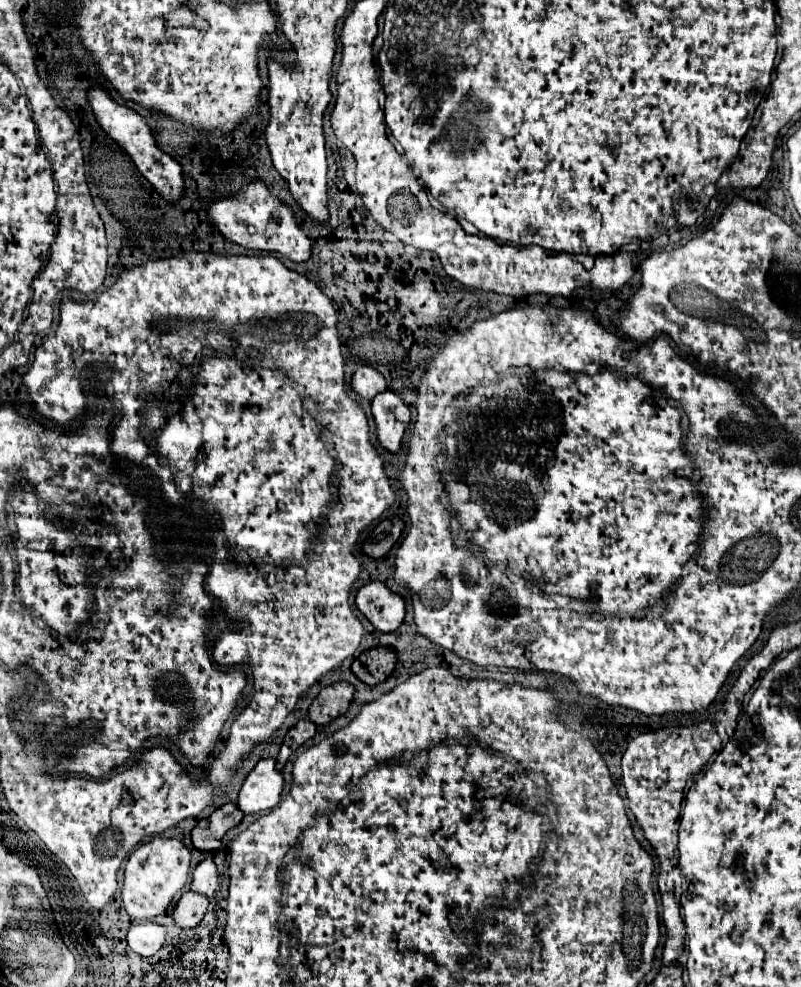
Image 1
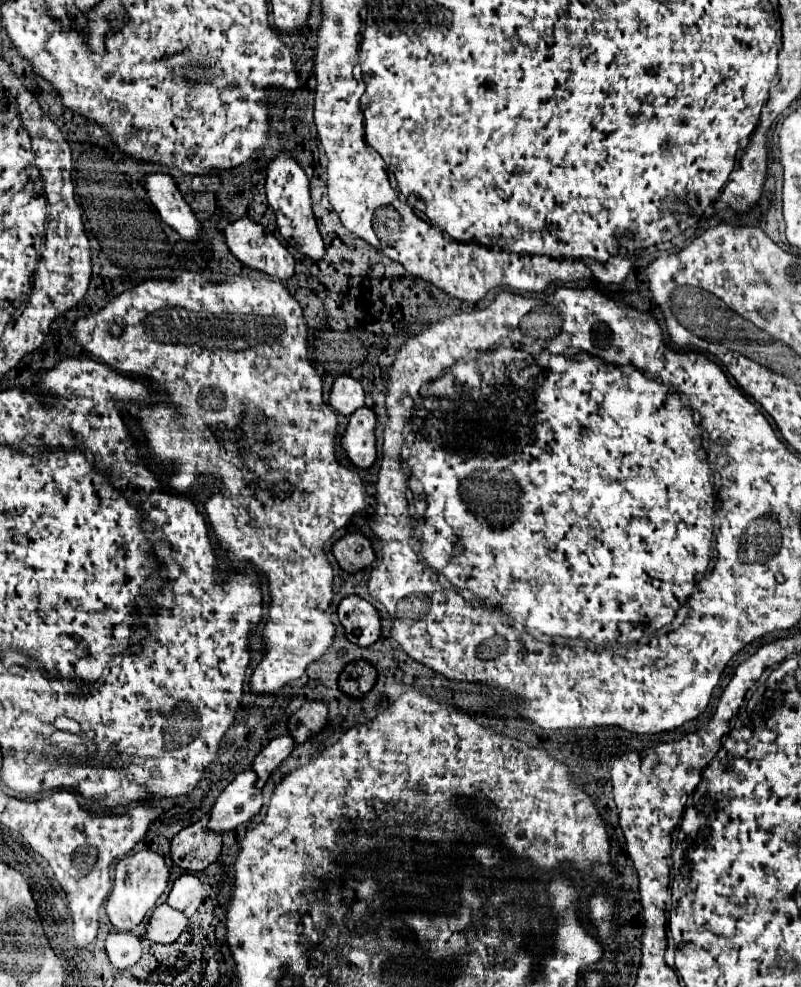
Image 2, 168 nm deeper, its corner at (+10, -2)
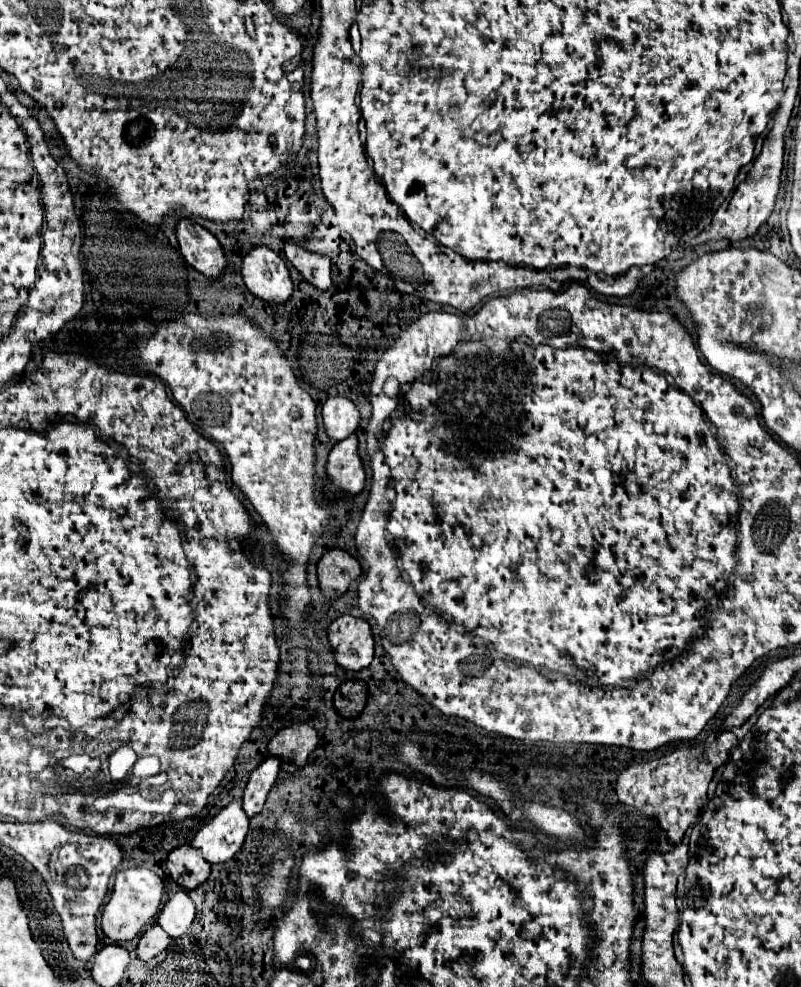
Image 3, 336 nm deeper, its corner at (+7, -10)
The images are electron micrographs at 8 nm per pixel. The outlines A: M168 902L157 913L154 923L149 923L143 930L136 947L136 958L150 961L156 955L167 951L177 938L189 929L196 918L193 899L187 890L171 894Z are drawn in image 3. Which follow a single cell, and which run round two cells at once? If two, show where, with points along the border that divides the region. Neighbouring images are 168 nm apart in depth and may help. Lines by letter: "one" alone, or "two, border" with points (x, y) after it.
A: two, border (153, 923), (158, 925), (173, 941)

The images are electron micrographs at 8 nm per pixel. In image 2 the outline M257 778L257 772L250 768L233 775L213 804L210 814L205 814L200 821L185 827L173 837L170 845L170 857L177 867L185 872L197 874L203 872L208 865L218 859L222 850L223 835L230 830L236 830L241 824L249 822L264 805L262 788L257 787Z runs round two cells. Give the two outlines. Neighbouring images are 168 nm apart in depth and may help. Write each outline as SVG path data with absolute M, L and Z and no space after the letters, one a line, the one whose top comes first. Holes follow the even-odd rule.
M250 768L231 777L211 808L209 830L226 835L260 812L264 800L257 778L257 772Z
M210 814L179 831L171 841L170 857L177 867L197 874L214 863L222 850L223 834L208 829Z

